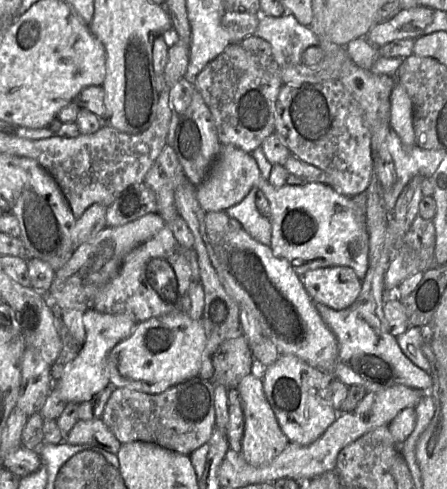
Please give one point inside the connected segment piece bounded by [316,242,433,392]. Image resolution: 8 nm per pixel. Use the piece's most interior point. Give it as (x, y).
(369, 356)

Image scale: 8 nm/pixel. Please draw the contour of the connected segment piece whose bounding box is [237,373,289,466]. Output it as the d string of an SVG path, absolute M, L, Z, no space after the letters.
M246 375L238 384L244 413L244 435L240 453L253 466L263 466L276 458L288 445L289 440L282 432L275 414L265 396L261 376Z

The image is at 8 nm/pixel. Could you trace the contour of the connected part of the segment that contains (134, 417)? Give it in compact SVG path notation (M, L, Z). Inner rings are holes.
M199 376L172 386L159 394L114 388L101 419L121 444L135 441L157 444L190 456L208 443L215 428L215 385Z

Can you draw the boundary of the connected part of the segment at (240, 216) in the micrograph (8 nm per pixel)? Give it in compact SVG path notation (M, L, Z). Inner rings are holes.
M252 188L250 192L238 204L228 208L226 213L239 221L242 228L256 241L269 246L271 243L271 222L263 216L256 206L256 191Z

